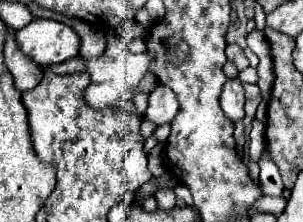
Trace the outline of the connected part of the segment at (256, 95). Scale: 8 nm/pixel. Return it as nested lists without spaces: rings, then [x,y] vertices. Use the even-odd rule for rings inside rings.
[[[244,83],[244,93],[246,93],[246,105],[244,105],[244,111],[246,111],[246,119],[254,119],[254,113],[256,113],[256,107],[258,103],[262,101],[262,95],[260,95],[260,89],[258,85],[248,85]]]

